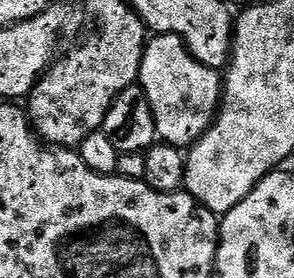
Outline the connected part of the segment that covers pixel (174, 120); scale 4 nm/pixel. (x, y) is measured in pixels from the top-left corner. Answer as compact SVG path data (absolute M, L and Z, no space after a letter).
M155 34L146 41L137 84L149 98L149 106L155 115L155 135L162 143L172 144L175 148L184 150L190 149L215 123L223 94L220 73L216 69L201 63L187 49L180 36Z

